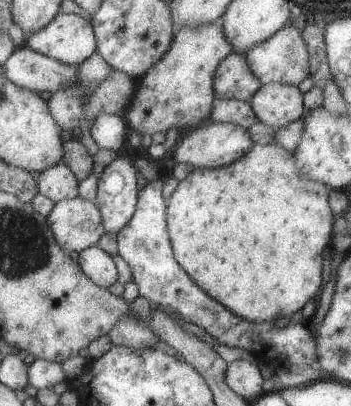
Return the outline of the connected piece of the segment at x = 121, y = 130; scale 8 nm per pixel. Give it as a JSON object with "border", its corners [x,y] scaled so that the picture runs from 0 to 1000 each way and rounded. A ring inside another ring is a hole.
{"border":[[[285,281],[259,315],[259,333],[285,367],[339,374],[353,360],[353,347],[370,330],[362,298],[353,286],[325,281]]]}

